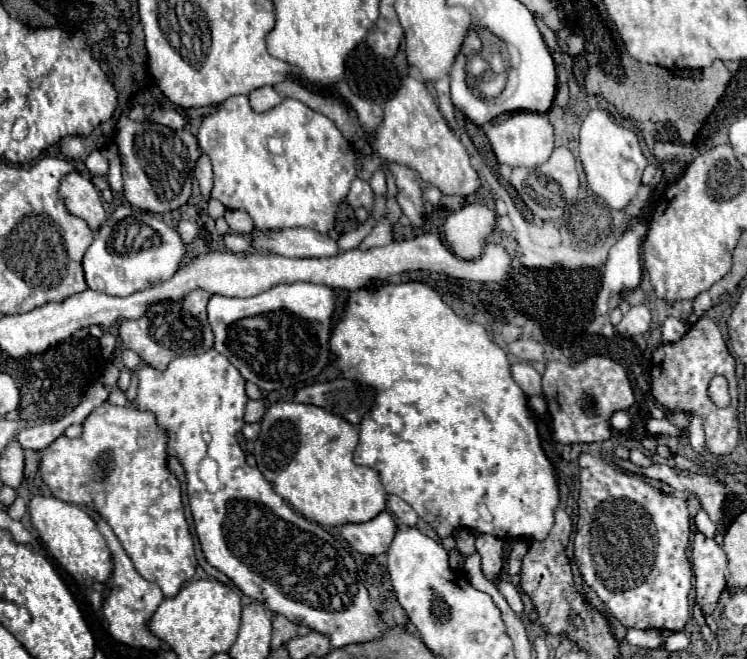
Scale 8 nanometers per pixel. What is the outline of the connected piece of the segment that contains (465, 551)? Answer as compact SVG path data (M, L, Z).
M458 529L454 533L454 539L456 539L456 545L458 545L458 551L462 555L470 555L474 553L474 533L468 531L468 529Z

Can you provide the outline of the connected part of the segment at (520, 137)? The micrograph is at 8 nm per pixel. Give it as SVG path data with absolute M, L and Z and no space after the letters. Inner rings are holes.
M512 113L508 121L494 123L486 135L498 163L506 163L510 167L538 167L548 161L554 149L554 131L548 117L542 113Z

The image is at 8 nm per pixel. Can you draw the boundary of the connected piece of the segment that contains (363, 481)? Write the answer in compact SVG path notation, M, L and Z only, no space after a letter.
M278 401L268 407L260 421L260 435L254 445L254 455L258 469L266 479L274 483L274 491L288 501L306 519L320 525L346 525L346 523L366 523L386 509L386 491L382 487L380 475L370 469L356 465L352 461L354 447L358 443L358 429L348 425L342 417L328 413L316 405Z

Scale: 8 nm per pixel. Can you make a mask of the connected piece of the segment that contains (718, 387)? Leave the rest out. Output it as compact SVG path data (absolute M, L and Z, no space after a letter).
M715 376L708 388L708 394L712 397L712 401L720 407L728 405L730 403L730 397L728 397L728 383L723 376Z

